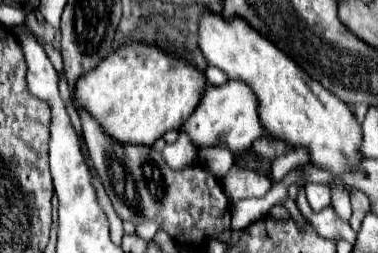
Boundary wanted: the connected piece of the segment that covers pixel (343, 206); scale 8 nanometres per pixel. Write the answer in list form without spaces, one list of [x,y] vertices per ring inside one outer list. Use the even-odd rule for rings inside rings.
[[[333,190],[331,192],[331,204],[333,204],[333,208],[337,210],[337,214],[343,220],[349,220],[351,218],[351,202],[349,202],[349,194],[347,192]]]

